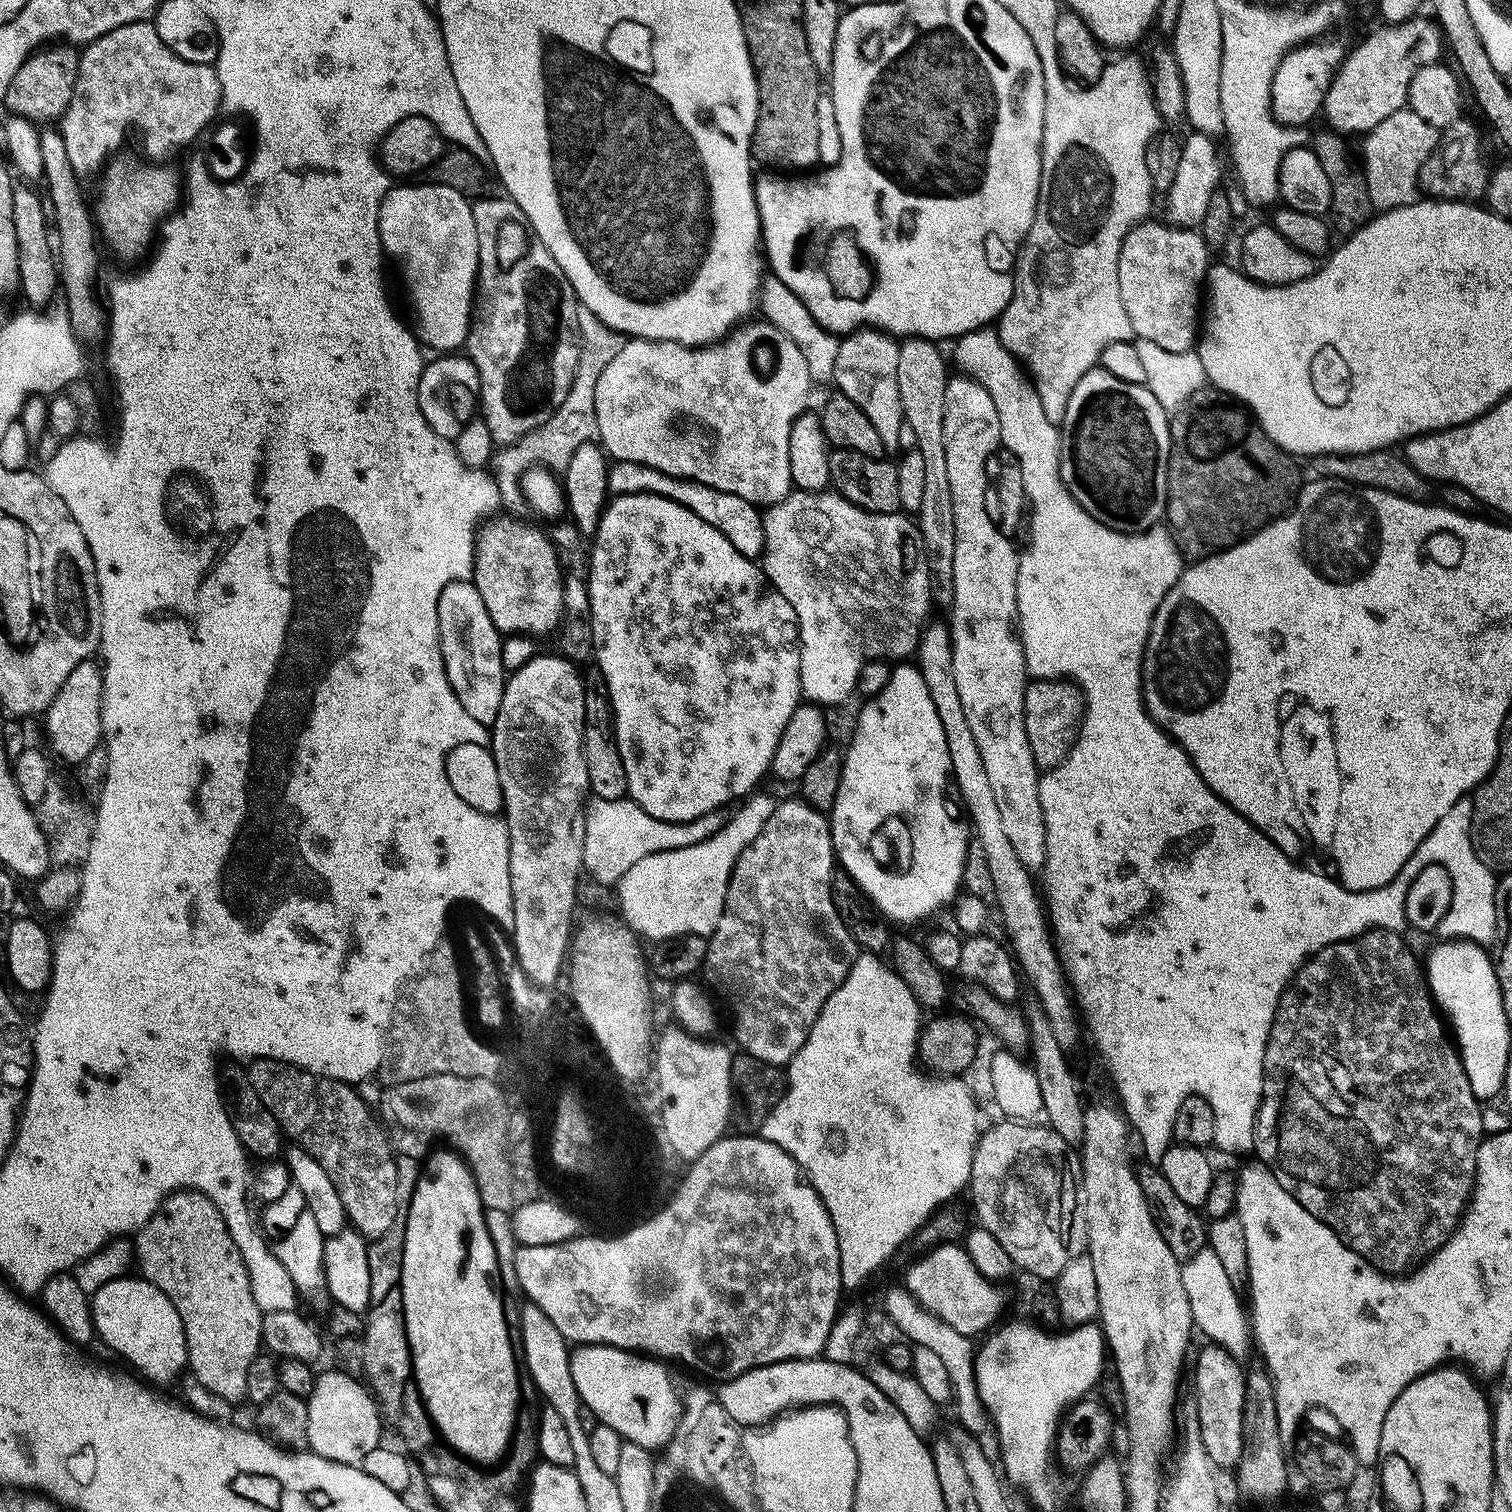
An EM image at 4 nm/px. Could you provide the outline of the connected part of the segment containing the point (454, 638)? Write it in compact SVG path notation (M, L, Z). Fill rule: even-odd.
M451 580L438 598L438 626L444 672L464 714L485 726L498 718L506 671L502 664L502 634L490 622L486 602L471 580Z

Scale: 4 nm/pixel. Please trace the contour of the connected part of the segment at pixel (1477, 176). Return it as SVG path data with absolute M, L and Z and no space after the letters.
M1461 114L1442 130L1430 158L1422 162L1419 191L1437 200L1480 202L1485 199L1489 175L1489 169L1484 169L1484 140L1480 137L1480 128L1474 121L1467 120L1467 115Z

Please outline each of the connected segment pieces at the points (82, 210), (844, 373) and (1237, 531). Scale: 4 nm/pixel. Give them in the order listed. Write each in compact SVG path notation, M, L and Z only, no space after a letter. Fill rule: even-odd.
M44 126L39 129L40 134L40 142L41 142L41 150L42 150L42 156L43 156L43 162L44 162L44 168L45 168L45 179L46 183L48 182L48 196L47 199L50 201L52 199L52 204L54 207L56 207L56 216L54 212L54 232L55 235L58 237L58 276L59 279L62 281L62 292L64 290L65 294L68 295L68 301L66 301L66 307L69 311L69 320L72 323L73 331L76 332L76 334L79 337L85 338L84 336L94 336L96 335L99 330L101 333L102 330L102 310L96 306L96 300L94 297L92 297L92 279L96 276L96 240L98 244L98 232L97 229L94 227L94 216L93 213L90 211L89 205L88 208L86 205L84 205L84 196L82 193L80 193L80 184L81 181L78 179L76 175L76 171L72 169L70 166L70 158L66 154L66 142L62 138L62 134L60 133L59 127L56 126Z
M857 330L845 335L838 346L838 356L834 358L834 374L831 378L833 385L837 384L839 395L850 398L870 423L874 430L878 430L878 438L882 438L885 449L899 449L898 430L904 422L904 411L902 410L902 398L898 394L898 350L899 343L889 333L883 330Z
M1224 404L1190 407L1177 411L1170 424L1172 445L1168 459L1166 527L1176 539L1181 553L1195 562L1232 548L1252 533L1259 532L1265 524L1285 515L1297 503L1302 472L1299 467L1296 469L1297 461L1279 448L1247 411L1239 407L1228 409Z

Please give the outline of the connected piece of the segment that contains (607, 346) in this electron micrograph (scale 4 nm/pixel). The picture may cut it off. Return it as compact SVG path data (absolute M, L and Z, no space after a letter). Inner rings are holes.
M581 307L578 314L578 339L580 341L580 366L572 380L570 390L558 406L558 410L542 426L538 426L530 434L522 437L517 444L501 447L494 456L494 475L500 491L500 502L505 513L513 517L523 517L526 512L524 495L520 489L520 476L528 468L547 468L563 470L574 458L574 450L583 444L595 441L596 415L594 414L594 386L598 386L598 378L606 365L614 359L614 354L622 350L625 337L607 328L589 308Z

